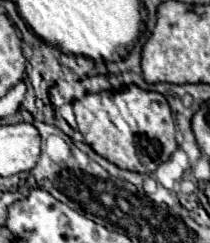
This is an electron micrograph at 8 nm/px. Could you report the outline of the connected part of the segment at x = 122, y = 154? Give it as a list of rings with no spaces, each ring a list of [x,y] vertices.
[[[126,88],[124,92],[86,94],[82,100],[74,100],[74,114],[84,142],[122,170],[152,174],[158,164],[170,160],[178,150],[172,110],[166,98],[158,92]]]

